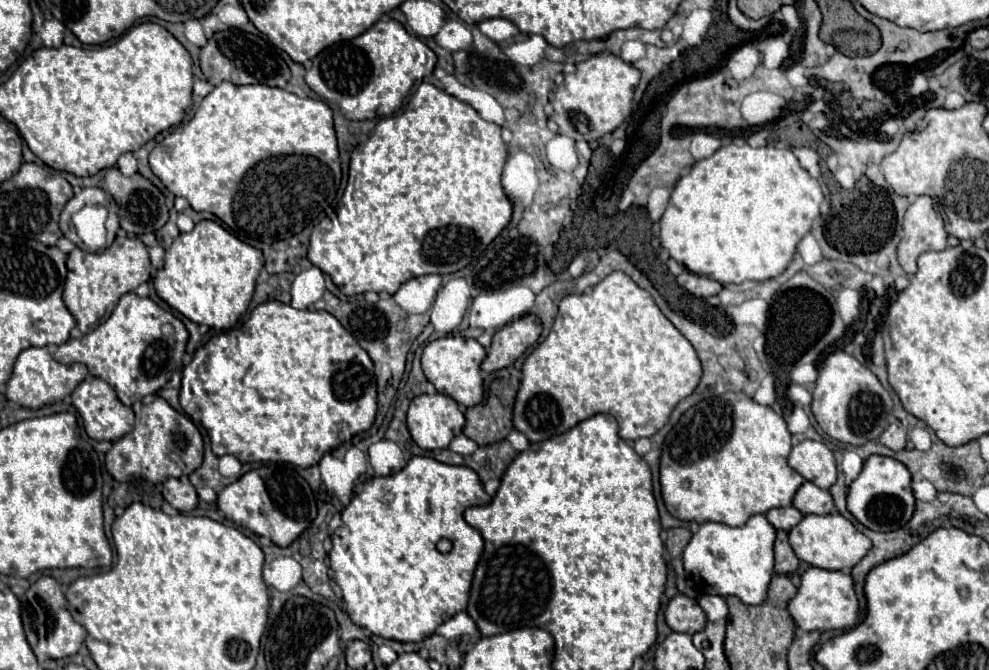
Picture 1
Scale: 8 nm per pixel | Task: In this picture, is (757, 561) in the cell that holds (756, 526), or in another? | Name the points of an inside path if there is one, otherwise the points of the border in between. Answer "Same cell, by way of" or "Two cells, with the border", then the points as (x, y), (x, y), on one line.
Same cell, by way of (766, 542)

